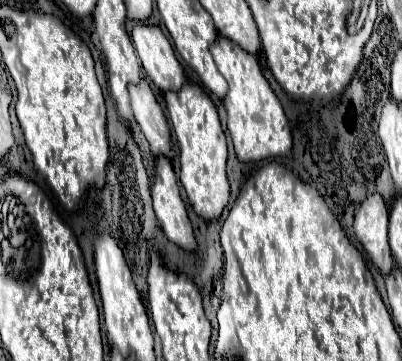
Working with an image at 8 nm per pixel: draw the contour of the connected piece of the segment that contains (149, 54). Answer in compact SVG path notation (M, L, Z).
M137 24L131 32L131 42L139 54L143 70L161 92L179 90L183 86L183 68L175 58L171 42L159 26Z

